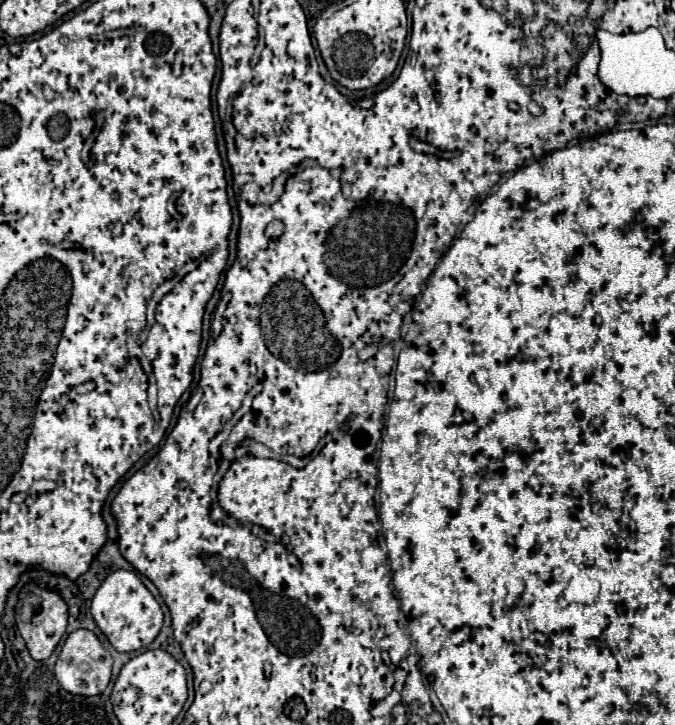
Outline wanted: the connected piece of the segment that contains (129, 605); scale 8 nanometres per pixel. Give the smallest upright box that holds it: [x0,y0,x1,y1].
[91,571,163,653]

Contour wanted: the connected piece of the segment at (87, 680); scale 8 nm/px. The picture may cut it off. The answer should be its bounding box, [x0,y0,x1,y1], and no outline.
[55,629,113,697]

